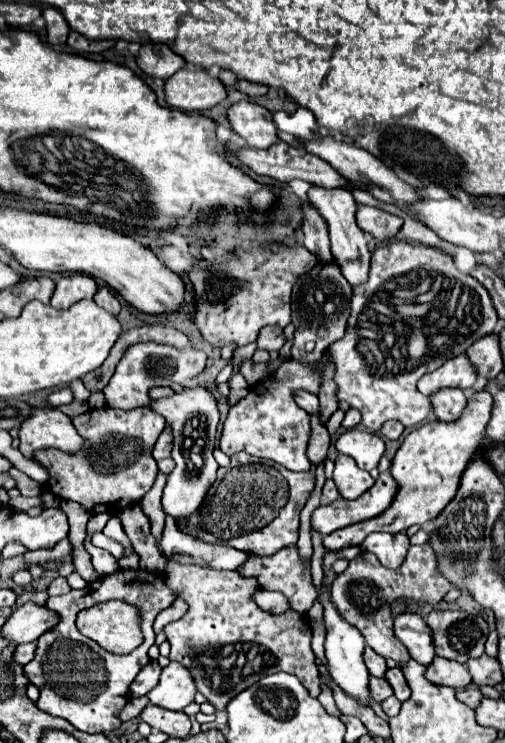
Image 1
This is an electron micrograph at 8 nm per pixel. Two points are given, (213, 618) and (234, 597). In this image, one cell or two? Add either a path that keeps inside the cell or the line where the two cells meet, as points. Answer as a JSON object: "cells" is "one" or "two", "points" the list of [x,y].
{"cells":"one","points":[[210,599]]}

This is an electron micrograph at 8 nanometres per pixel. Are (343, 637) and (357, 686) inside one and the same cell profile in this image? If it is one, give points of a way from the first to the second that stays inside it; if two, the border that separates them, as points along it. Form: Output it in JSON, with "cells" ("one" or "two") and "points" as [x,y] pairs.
{"cells":"one","points":[[354,662]]}

